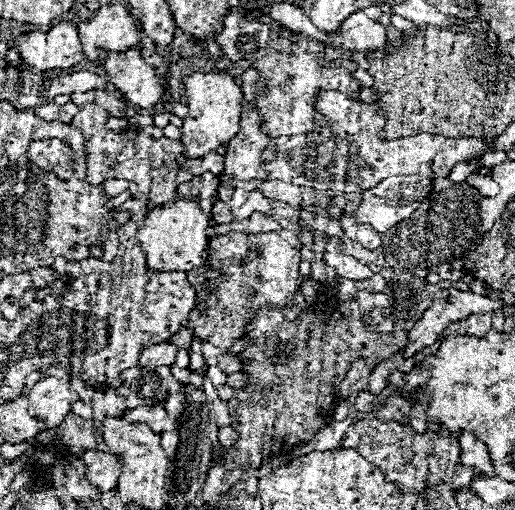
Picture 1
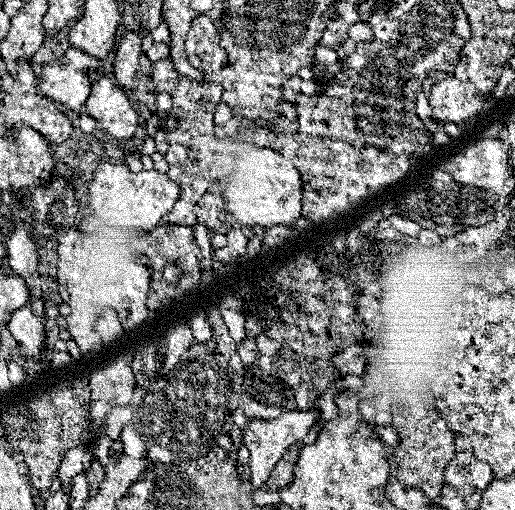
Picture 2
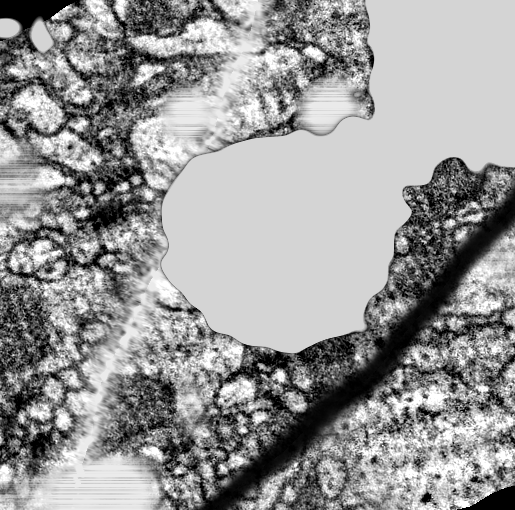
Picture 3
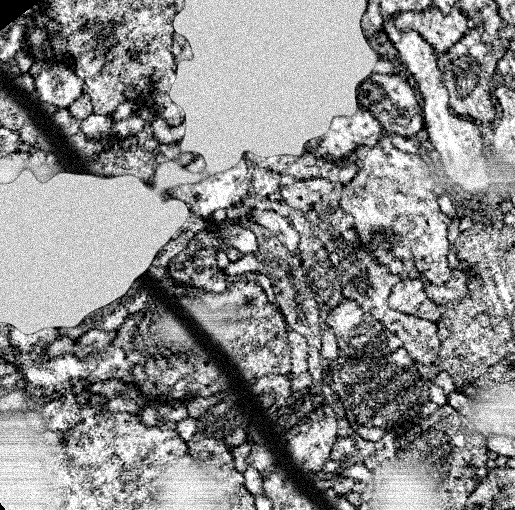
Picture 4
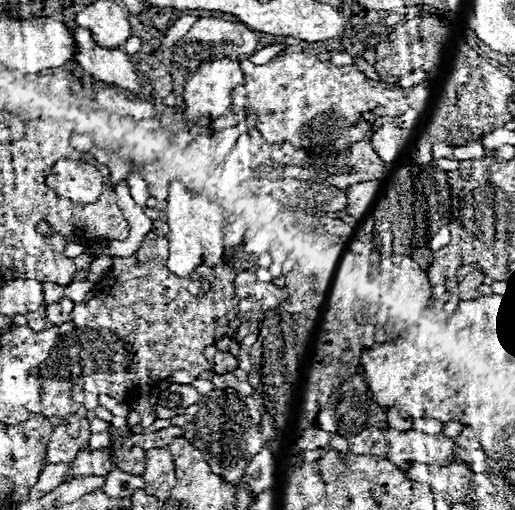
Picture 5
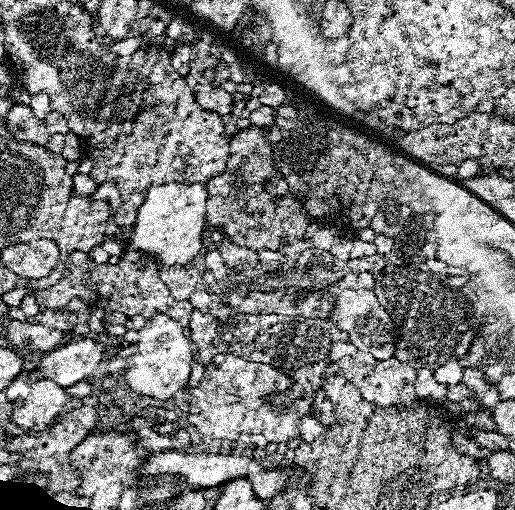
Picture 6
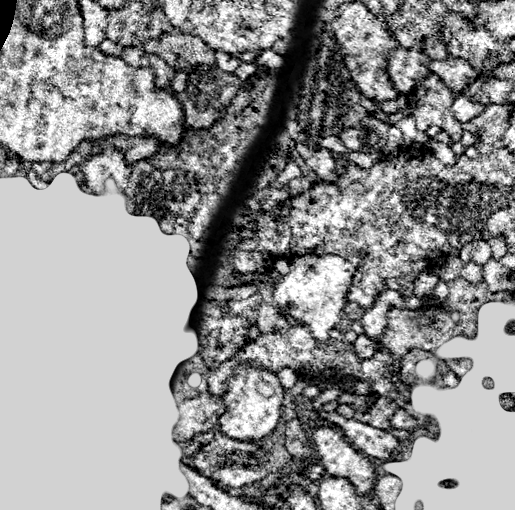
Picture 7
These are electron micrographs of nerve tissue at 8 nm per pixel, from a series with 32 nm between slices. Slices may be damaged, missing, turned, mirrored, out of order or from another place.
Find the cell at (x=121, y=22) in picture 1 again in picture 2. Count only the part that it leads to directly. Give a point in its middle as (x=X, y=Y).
(x=64, y=82)

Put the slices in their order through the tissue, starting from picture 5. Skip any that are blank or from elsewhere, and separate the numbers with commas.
5, 4, 7, 3, 6, 2, 1

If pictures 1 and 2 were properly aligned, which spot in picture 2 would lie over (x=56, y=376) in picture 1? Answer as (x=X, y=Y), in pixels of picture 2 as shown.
(x=425, y=100)

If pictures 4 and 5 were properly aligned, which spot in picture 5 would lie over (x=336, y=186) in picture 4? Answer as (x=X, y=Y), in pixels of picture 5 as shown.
(x=252, y=133)

